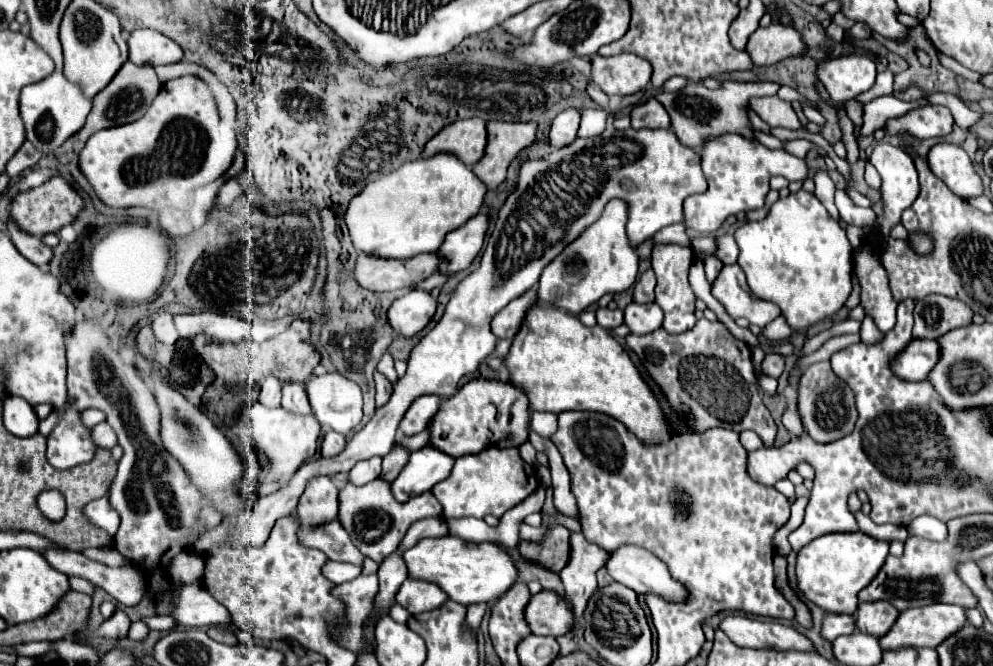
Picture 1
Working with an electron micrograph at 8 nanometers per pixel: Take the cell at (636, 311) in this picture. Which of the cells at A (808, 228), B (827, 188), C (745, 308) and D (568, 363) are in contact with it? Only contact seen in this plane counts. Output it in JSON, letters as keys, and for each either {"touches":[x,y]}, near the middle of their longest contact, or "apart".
{"A":"apart","B":"apart","C":"apart","D":"apart"}

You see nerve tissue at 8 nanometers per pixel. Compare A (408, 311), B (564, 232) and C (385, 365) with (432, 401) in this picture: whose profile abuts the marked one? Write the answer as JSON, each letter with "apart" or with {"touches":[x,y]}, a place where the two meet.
{"A":"apart","B":{"touches":[412,402]},"C":"apart"}

